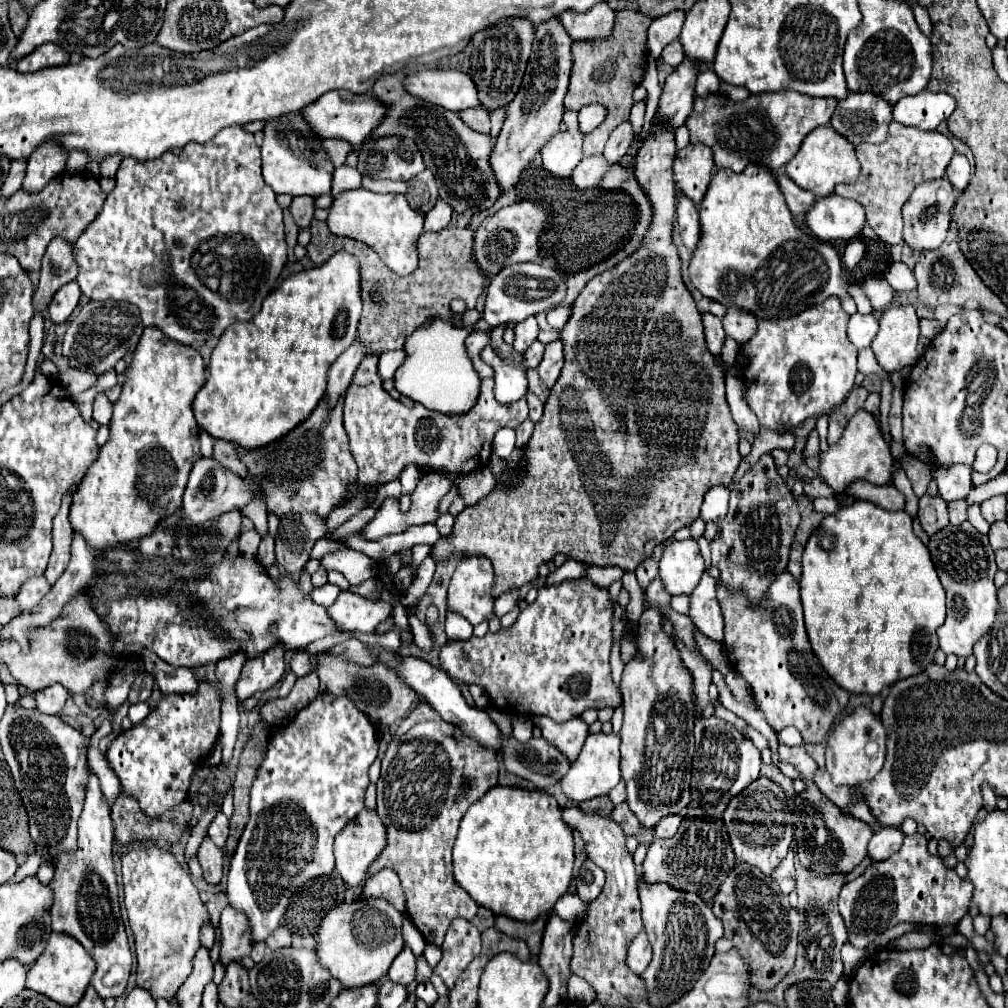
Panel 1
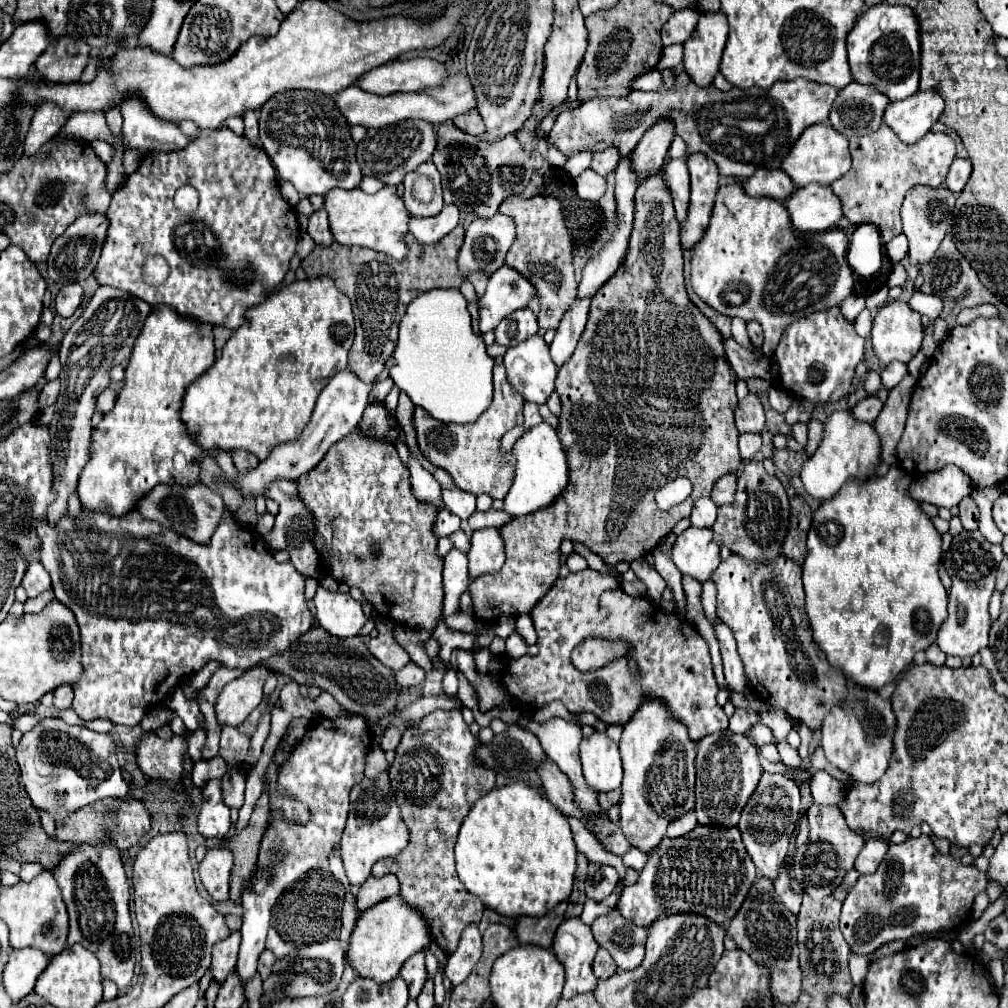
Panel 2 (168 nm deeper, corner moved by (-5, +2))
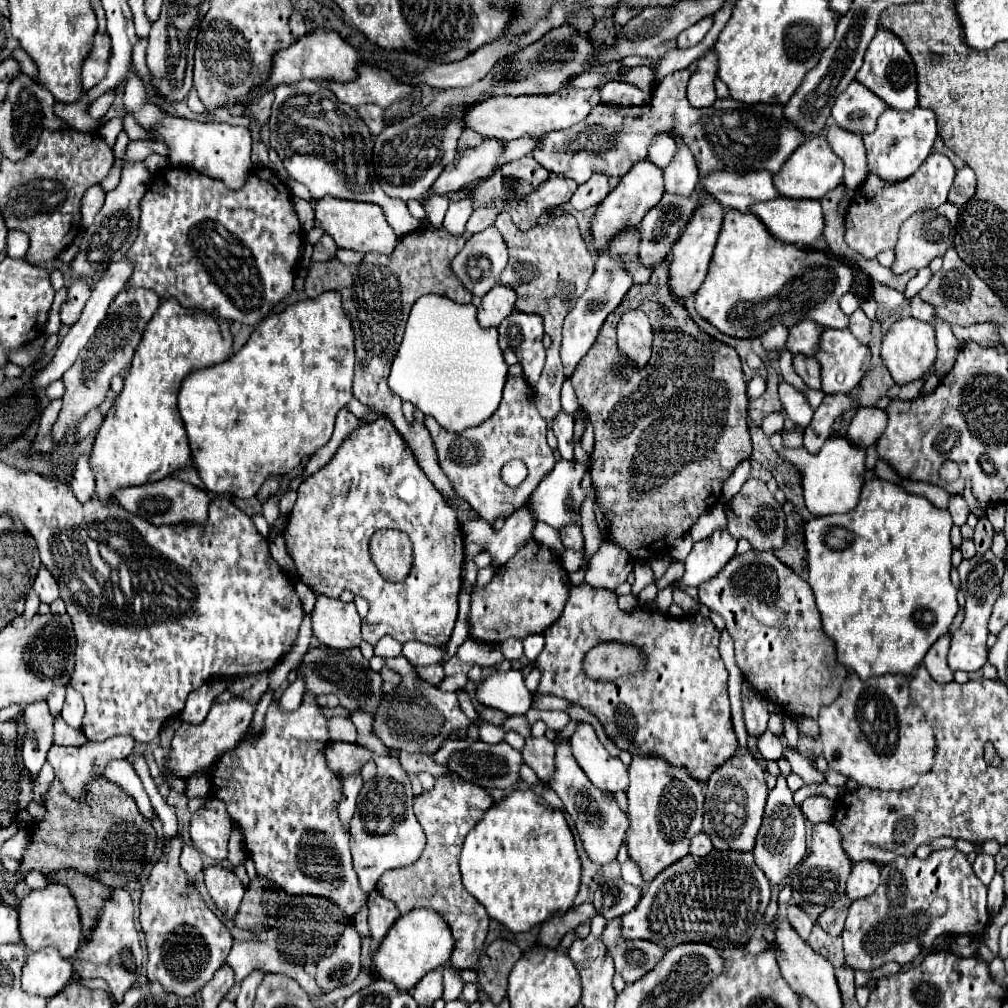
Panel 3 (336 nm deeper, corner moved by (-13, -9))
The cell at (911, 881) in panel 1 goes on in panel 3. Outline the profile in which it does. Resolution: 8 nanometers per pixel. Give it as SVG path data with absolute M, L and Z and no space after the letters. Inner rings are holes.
M957 847L933 851L927 859L901 857L895 859L881 869L881 885L869 897L857 899L849 907L849 915L843 929L843 949L845 963L853 969L873 971L889 961L897 961L901 965L911 963L919 955L927 953L933 941L941 935L983 935L989 923L987 911L987 887L975 875L967 855Z

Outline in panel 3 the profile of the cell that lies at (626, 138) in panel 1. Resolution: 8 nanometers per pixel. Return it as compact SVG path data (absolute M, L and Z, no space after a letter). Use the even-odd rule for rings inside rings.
M595 173L587 183L581 183L571 197L571 205L575 209L587 209L595 203L601 203L609 193L609 177L603 173Z

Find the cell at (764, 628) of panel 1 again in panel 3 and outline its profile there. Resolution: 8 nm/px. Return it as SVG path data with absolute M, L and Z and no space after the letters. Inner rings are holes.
M747 551L735 555L717 577L699 585L699 599L725 619L725 627L735 641L735 661L739 669L763 697L779 705L781 713L817 719L821 707L831 705L839 697L841 685L849 673L837 663L833 643L821 629L813 591L805 579L781 563L773 553Z

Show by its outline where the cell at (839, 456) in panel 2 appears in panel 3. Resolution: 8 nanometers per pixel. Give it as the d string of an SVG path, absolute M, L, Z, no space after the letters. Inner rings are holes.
M829 437L817 455L807 453L805 449L781 449L781 457L791 461L803 479L803 497L807 509L815 515L833 515L855 509L859 501L859 491L863 487L865 475L865 449L847 443L845 437Z

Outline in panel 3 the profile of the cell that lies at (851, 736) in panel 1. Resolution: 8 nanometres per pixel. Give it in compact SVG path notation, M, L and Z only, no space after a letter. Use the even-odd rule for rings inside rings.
M849 675L835 703L821 709L819 729L823 757L827 759L829 769L855 779L859 785L879 791L909 789L917 783L917 777L931 767L935 735L925 721L923 711L911 703L909 679L903 675L883 675L867 681ZM863 697L873 697L871 721L859 715L867 711L865 701L869 699Z

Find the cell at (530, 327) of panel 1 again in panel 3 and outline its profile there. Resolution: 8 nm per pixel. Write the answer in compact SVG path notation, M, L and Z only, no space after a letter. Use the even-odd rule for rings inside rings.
M515 311L513 315L509 315L499 325L497 331L499 331L499 347L501 349L511 349L517 355L519 365L523 367L529 383L535 385L537 379L539 379L539 375L541 375L541 369L545 365L545 347L541 343L541 339L543 339L543 321L539 319L539 315L529 315L529 313Z

